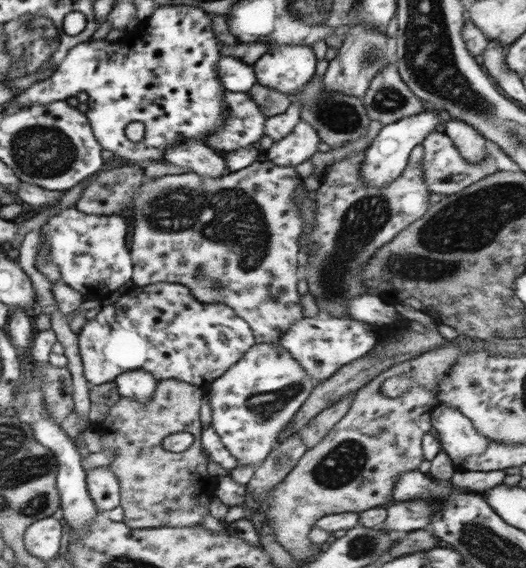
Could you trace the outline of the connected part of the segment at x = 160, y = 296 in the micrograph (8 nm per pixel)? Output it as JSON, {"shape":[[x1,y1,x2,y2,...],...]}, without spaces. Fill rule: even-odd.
{"shape":[[154,283,144,287,134,286,127,293,124,293,115,304,101,306,100,312,97,313,96,317,87,320,87,323,82,326,82,329,77,335,79,340,79,353,81,362,83,363,83,376,92,386,115,381,118,376,122,375,122,372,144,371,150,374,157,382,160,380,178,380,206,389,210,383,234,367,234,364,238,363,242,359,242,356,256,344,250,325,242,317,236,315,232,308,218,302,202,303,192,297,192,293,190,293,188,287,178,283]]}

